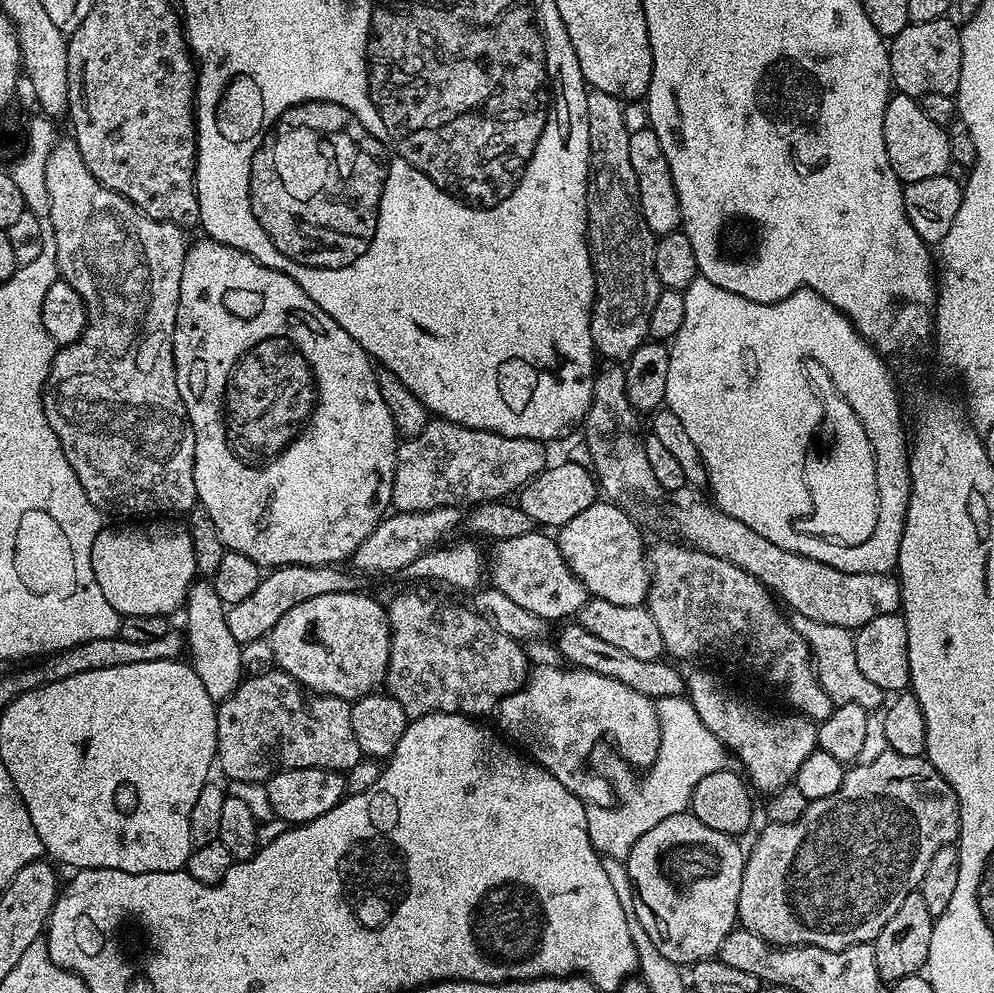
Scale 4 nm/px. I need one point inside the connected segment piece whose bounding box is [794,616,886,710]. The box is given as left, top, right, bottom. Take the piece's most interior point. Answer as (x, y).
(833, 650)

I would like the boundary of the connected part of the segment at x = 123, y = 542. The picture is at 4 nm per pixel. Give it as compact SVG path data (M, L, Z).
M144 522L141 528L108 528L108 526L101 527L99 534L94 538L94 546L92 547L92 565L94 566L94 578L98 578L98 586L102 586L102 594L106 594L106 602L110 602L110 606L114 606L114 610L120 613L121 617L126 616L162 616L167 617L168 612L172 612L176 607L183 605L188 599L188 591L191 590L194 581L197 579L198 573L196 570L196 563L194 562L194 546L190 542L190 534L187 527L183 523L180 524L148 524L152 522Z

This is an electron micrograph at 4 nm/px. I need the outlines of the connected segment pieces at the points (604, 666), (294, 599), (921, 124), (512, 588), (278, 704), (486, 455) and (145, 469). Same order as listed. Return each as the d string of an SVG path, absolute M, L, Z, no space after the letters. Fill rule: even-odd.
M576 622L563 625L561 628L563 629L558 636L558 648L561 654L570 662L569 665L583 671L602 674L604 677L612 677L615 680L622 681L626 686L638 690L642 695L649 696L653 702L667 696L685 695L686 676L683 671L680 673L676 669L679 667L675 663L664 658L659 660L634 658L634 654L627 654L626 650L621 650L618 646L603 641L602 638L591 634L590 631Z
M284 565L281 568L273 569L269 571L262 579L257 588L254 590L250 598L246 598L245 601L231 605L225 616L227 618L227 625L230 627L230 634L232 634L236 641L242 646L248 646L248 643L254 642L260 639L262 636L267 637L274 625L278 620L282 618L282 615L286 614L288 610L293 609L294 606L300 605L304 601L308 601L310 598L320 597L326 593L356 593L365 592L371 589L373 577L369 573L357 572L355 570L347 570L348 572L342 572L343 569L336 567L335 565L324 565L322 567L310 567L308 565Z
M896 94L889 99L884 115L884 137L890 166L904 184L922 182L922 178L943 176L953 163L949 133L938 126L938 122L930 122L930 118L926 118L917 97Z
M540 530L522 534L518 538L497 540L492 552L491 587L502 590L510 602L518 602L522 610L538 614L545 622L567 621L579 614L590 597L584 583L573 574L560 553L560 545ZM567 616L572 616L568 617Z
M279 670L264 672L261 676L256 676L253 680L241 679L239 686L230 694L228 699L223 701L216 709L216 760L218 768L228 775L229 781L248 780L263 781L269 774L282 768L328 768L332 772L347 773L362 759L362 753L358 746L358 738L354 738L354 726L352 725L352 704L347 700L337 696L321 696L319 694L309 694L290 674Z
M439 418L433 419L424 427L422 434L407 437L396 449L396 473L394 474L394 482L392 483L392 508L396 512L434 512L439 508L458 508L463 509L464 504L472 504L468 506L481 506L489 502L500 502L511 494L519 493L520 489L534 479L537 474L549 467L548 452L545 441L531 440L530 438L514 438L513 436L503 436L497 432L487 432L486 430L478 430L477 428L464 428L460 424L451 424L448 420Z
M64 138L57 139L56 144L52 147L52 153L48 156L46 162L46 190L48 191L48 205L50 206L50 222L54 230L54 238L52 241L56 243L56 266L59 275L70 286L74 286L74 290L78 290L78 294L82 298L82 302L88 311L88 324L84 327L84 332L80 335L80 339L72 344L65 344L57 351L55 358L52 360L52 369L48 375L48 382L44 385L44 413L47 421L50 422L51 429L54 434L58 434L58 438L62 442L62 450L66 454L66 458L70 462L70 466L74 470L78 482L82 484L90 502L94 502L94 506L100 509L101 513L108 514L113 512L114 515L120 516L144 516L140 518L148 518L151 512L184 512L183 514L191 513L192 509L197 507L198 501L196 498L196 486L194 484L194 442L196 435L192 429L190 418L186 414L186 406L182 402L182 394L178 394L178 382L176 381L176 363L174 362L174 350L172 349L172 339L174 338L174 326L176 325L176 311L180 305L180 283L182 282L182 266L184 265L184 253L186 251L186 243L184 244L185 229L180 228L177 224L171 224L169 220L155 220L150 218L138 206L134 206L134 202L130 202L122 194L118 194L114 190L106 187L98 178L94 178L94 174L90 172L86 166L86 162L80 156L80 150L76 145L75 139Z

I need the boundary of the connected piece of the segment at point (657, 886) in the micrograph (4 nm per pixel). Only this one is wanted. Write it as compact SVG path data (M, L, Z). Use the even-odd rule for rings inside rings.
M688 810L662 818L654 830L646 830L646 834L634 842L626 861L634 890L634 910L638 910L638 922L642 922L646 934L650 934L650 942L654 942L670 962L691 966L699 960L715 957L722 942L737 927L738 894L742 890L746 852L736 844L739 843L733 837L702 826Z

